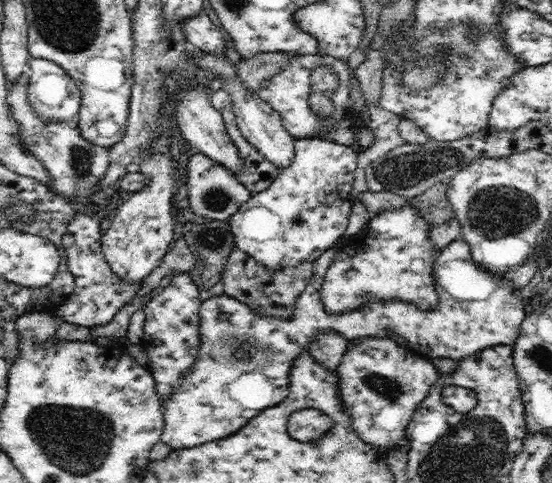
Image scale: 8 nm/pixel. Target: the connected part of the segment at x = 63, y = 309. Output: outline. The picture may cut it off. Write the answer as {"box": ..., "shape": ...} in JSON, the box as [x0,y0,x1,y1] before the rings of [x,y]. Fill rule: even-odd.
{"box":[53,212,140,328],"shape":[[[81,212],[75,214],[73,220],[67,225],[63,234],[62,245],[65,247],[69,270],[75,277],[75,290],[53,312],[57,313],[65,322],[91,328],[91,326],[105,326],[127,304],[140,289],[140,284],[121,280],[110,269],[109,263],[102,253],[101,219],[96,214]]]}

